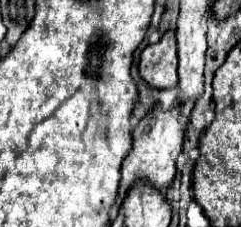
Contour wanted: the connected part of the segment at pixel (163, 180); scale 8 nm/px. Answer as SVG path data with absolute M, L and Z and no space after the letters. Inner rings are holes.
M156 105L152 109L152 113L138 123L138 127L134 129L134 147L122 163L122 181L120 181L120 191L118 191L118 197L122 201L128 195L128 191L132 189L132 185L138 181L150 183L156 189L168 189L174 183L176 159L182 153L184 131L186 131L186 123L182 119L178 105L174 105L166 113L160 109L160 105Z

